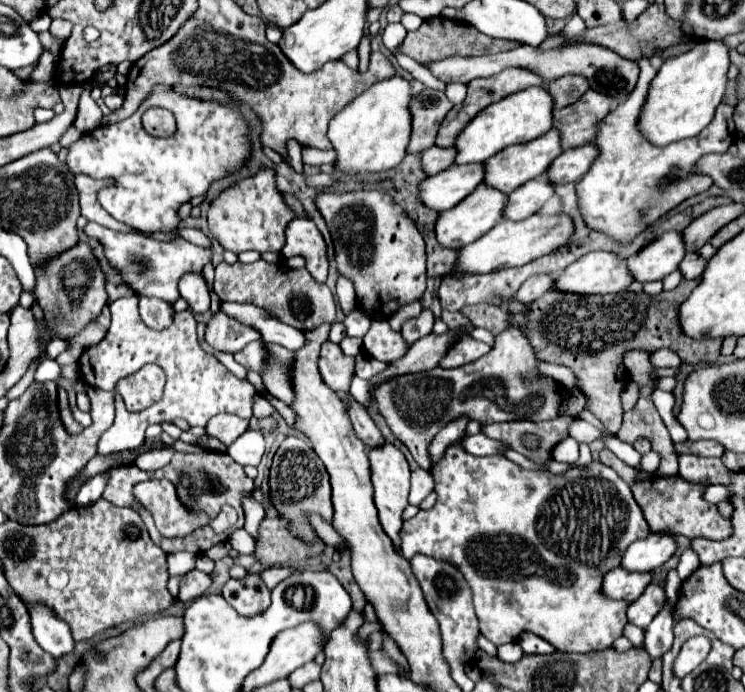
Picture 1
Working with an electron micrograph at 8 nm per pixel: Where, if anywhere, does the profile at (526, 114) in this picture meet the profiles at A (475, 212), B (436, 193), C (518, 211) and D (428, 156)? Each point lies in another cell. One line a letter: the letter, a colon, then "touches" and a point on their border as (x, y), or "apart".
A: apart
B: touches (469, 162)
C: apart
D: touches (456, 154)

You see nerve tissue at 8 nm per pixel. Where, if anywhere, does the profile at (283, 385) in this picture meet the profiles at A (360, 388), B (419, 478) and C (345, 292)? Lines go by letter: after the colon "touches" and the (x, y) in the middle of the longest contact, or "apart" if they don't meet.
A: apart
B: apart
C: apart

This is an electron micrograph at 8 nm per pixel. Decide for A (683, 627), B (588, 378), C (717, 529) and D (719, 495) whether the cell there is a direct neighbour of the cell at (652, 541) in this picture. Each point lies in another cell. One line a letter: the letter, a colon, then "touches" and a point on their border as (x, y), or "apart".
A: apart
B: apart
C: touches (664, 530)
D: apart

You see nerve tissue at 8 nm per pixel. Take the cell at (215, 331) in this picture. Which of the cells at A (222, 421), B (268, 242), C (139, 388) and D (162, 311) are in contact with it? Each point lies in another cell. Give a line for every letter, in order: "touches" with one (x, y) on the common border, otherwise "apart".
A: apart
B: apart
C: apart
D: apart

